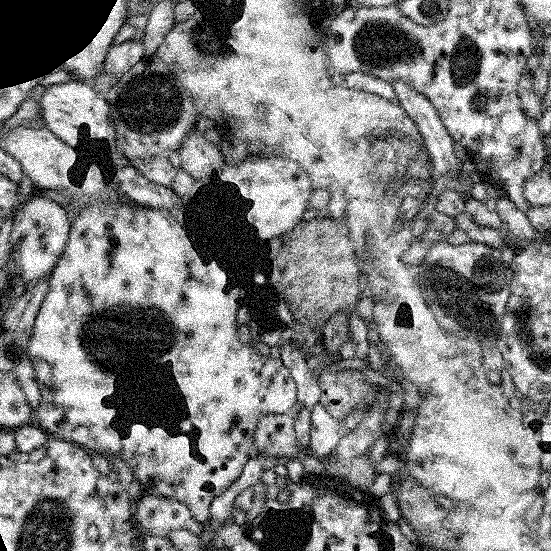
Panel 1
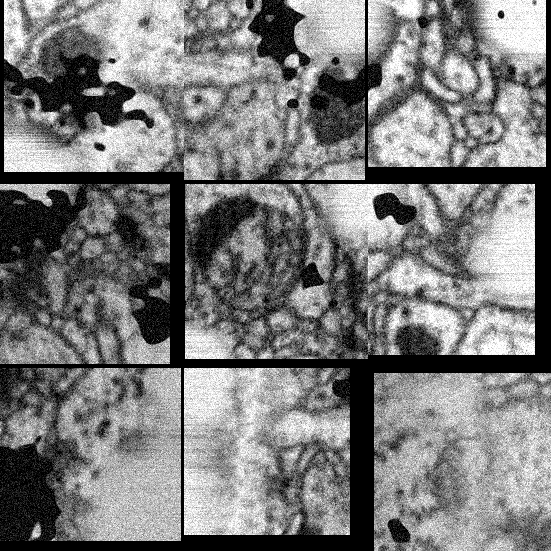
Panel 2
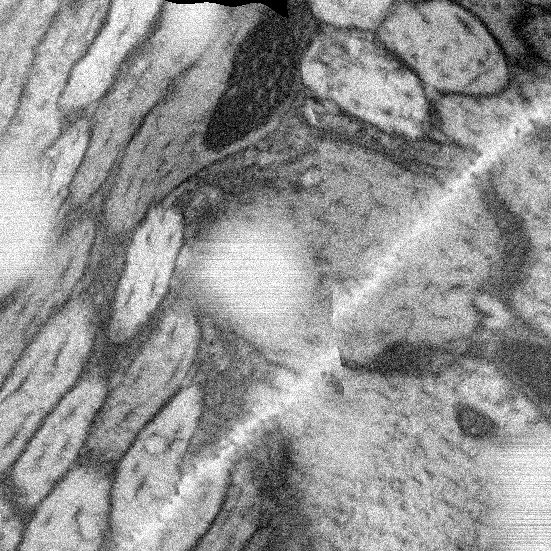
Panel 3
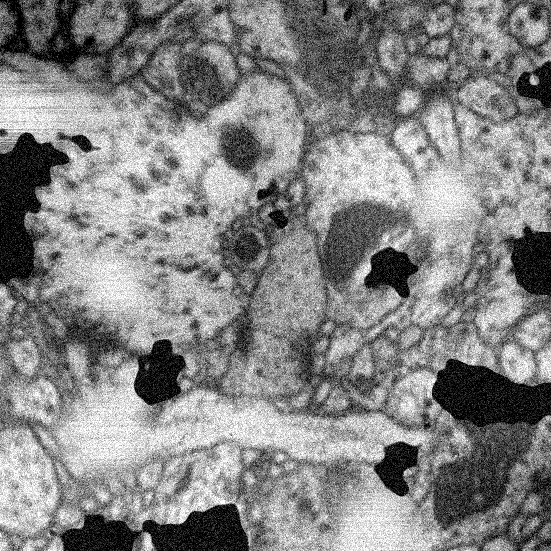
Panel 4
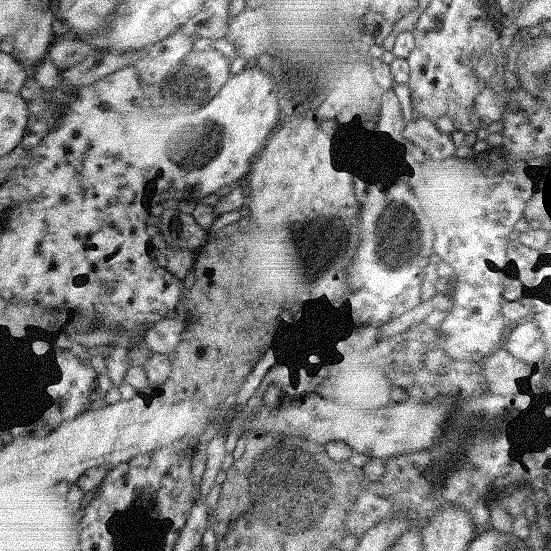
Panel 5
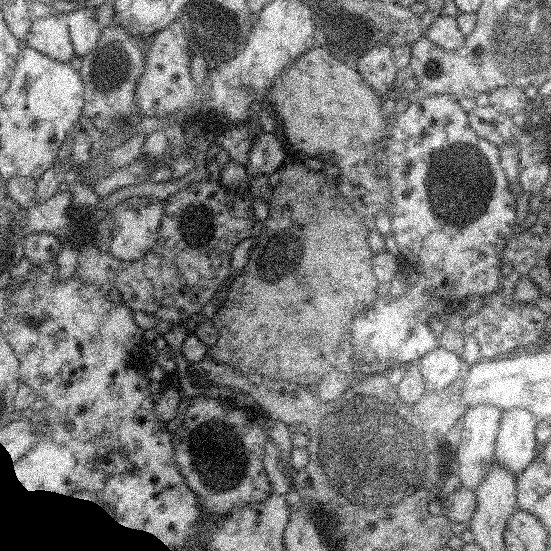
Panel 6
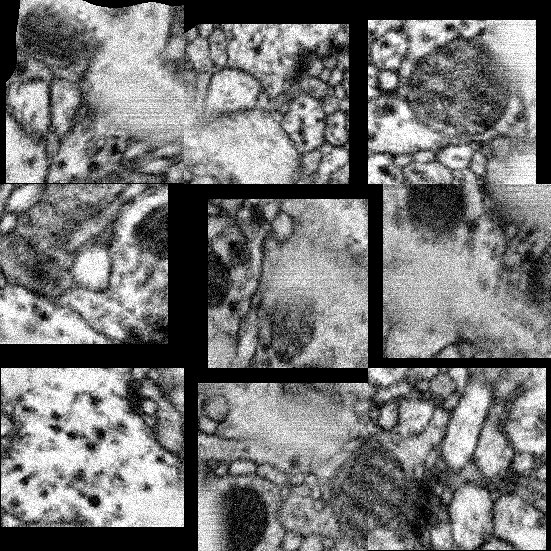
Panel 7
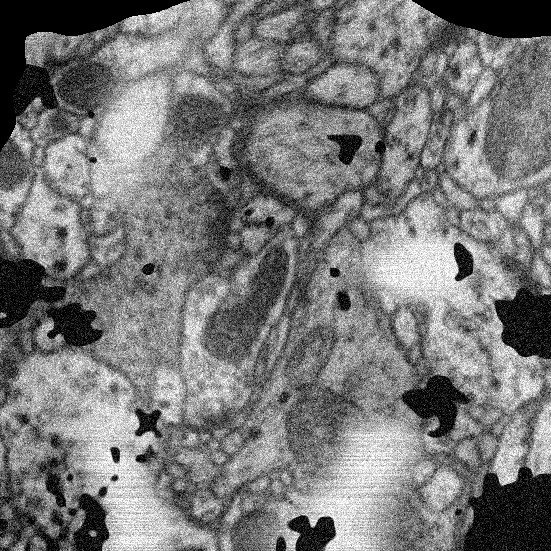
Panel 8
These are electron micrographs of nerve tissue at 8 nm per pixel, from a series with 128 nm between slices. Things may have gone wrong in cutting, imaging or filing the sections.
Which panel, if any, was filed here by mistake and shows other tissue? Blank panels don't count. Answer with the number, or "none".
3

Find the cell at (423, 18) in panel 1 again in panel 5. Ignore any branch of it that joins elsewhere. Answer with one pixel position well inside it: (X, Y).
(433, 142)

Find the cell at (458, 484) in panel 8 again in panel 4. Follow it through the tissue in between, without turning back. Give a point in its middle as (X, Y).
(418, 398)

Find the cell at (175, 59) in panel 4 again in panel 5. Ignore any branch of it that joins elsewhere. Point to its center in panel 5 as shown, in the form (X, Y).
(164, 56)

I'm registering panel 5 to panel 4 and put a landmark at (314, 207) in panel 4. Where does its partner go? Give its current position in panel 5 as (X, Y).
(271, 209)

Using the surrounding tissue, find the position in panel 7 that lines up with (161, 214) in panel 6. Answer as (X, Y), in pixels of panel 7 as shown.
(122, 235)

